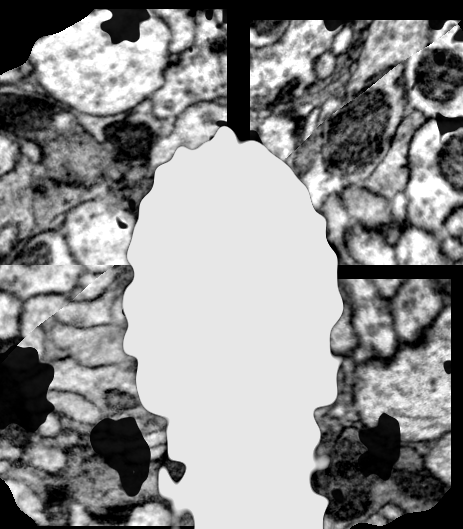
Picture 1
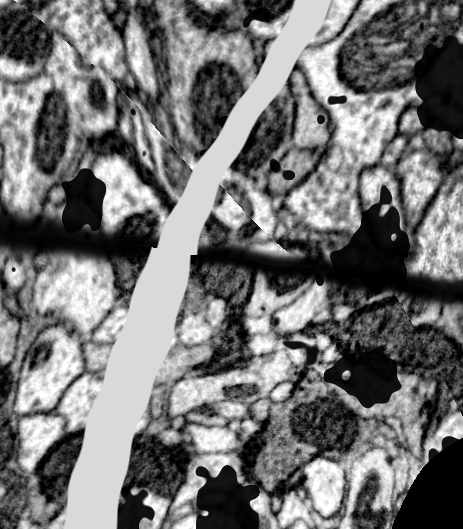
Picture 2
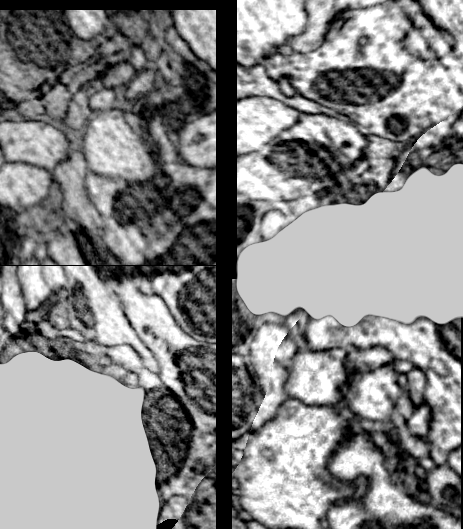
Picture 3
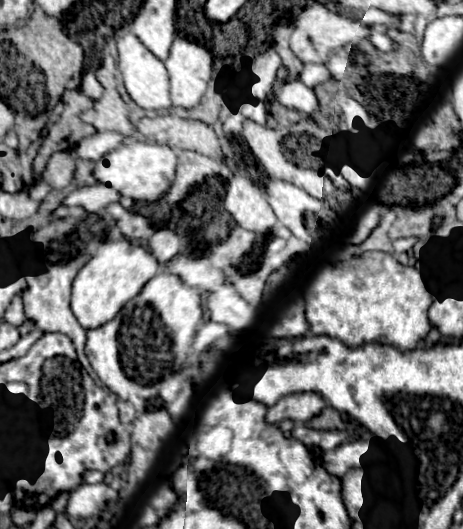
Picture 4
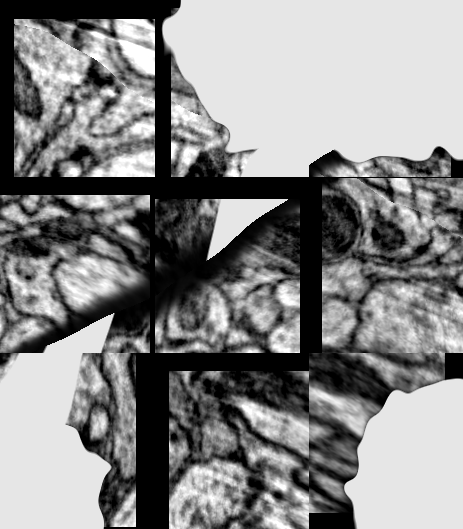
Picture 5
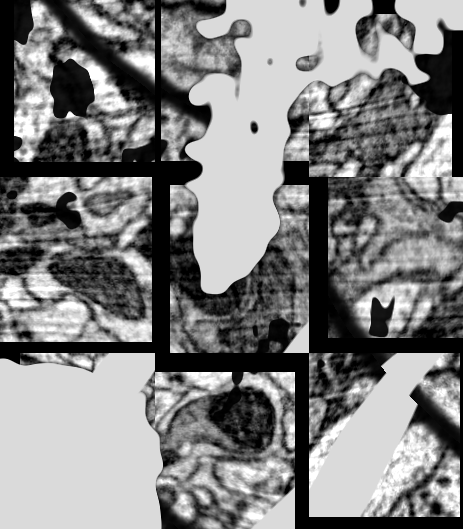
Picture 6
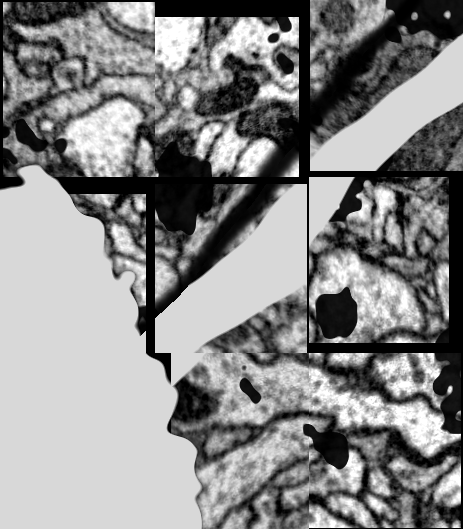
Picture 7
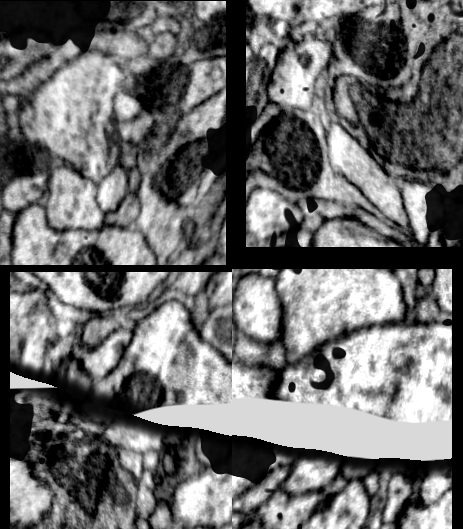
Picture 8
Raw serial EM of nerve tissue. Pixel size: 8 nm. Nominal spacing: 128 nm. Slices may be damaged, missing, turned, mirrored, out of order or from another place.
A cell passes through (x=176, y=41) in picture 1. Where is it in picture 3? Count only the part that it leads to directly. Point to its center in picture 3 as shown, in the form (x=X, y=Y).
(x=320, y=4)

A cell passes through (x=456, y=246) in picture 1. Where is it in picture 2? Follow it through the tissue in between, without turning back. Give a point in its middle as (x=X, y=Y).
(x=394, y=150)

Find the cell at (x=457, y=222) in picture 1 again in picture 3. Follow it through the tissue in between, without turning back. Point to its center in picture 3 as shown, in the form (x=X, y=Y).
(x=417, y=379)

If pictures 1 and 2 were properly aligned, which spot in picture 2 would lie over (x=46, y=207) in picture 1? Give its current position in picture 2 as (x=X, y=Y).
(x=26, y=284)

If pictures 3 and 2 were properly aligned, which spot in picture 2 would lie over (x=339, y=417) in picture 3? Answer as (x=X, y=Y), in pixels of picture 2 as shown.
(x=417, y=226)

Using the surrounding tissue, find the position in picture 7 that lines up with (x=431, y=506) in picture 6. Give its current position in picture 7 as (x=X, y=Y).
(x=264, y=526)

